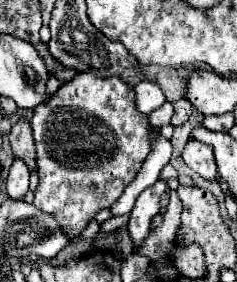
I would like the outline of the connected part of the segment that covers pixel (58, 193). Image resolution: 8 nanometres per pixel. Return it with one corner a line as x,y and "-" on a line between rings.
79,73
33,111
39,187
33,205
55,215
71,239
99,209
111,207
135,179
151,151
147,117
137,113
133,89
119,77
99,79

